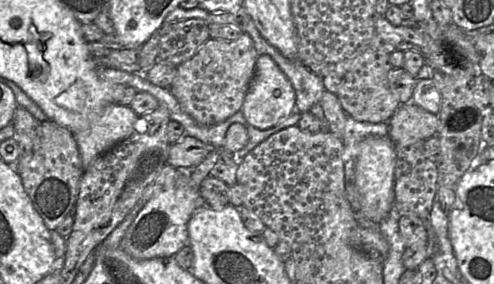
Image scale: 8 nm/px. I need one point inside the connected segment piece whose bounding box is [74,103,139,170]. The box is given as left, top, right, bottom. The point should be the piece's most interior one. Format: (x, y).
(115, 122)

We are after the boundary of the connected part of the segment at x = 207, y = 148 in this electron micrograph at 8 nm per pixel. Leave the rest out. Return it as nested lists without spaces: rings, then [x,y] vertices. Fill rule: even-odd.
[[[186,135],[180,142],[170,145],[168,164],[174,167],[196,166],[211,153],[212,149],[213,146]]]

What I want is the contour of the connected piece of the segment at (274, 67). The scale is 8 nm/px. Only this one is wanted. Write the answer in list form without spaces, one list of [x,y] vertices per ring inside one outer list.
[[[268,55],[258,56],[255,74],[245,95],[242,112],[249,124],[265,130],[289,117],[295,110],[295,90],[275,61]]]

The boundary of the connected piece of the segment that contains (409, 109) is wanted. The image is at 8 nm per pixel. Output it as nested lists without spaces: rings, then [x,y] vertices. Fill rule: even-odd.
[[[403,103],[388,121],[389,139],[396,147],[406,147],[436,135],[438,126],[437,115],[414,103]]]

